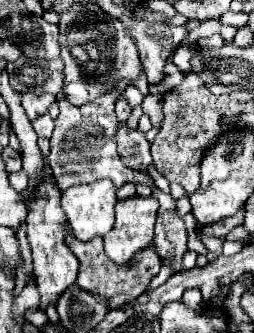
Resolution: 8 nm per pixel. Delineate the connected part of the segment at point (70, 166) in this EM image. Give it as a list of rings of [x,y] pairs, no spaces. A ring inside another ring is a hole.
[[[119,81],[115,85],[113,93],[101,95],[99,101],[87,103],[81,107],[75,107],[65,99],[65,95],[59,97],[59,117],[55,119],[55,131],[51,135],[51,153],[47,157],[47,163],[51,167],[51,173],[57,181],[57,187],[61,191],[73,187],[73,185],[83,185],[83,183],[93,183],[99,179],[111,179],[115,187],[121,187],[125,183],[135,183],[135,185],[149,185],[153,187],[153,179],[141,171],[133,171],[127,165],[123,165],[121,157],[117,157],[117,117],[113,111],[115,97],[129,85],[129,81]]]

